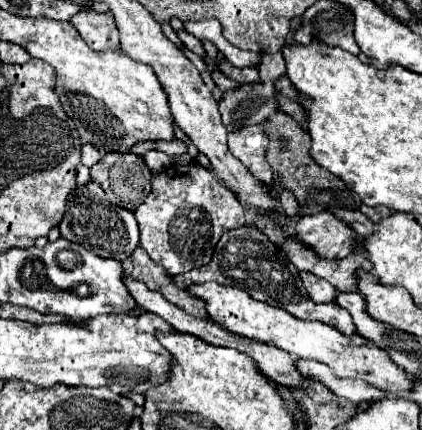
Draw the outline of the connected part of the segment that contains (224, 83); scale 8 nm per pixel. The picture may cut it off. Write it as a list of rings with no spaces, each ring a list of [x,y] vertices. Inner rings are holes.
[[[214,69],[214,71],[212,71],[212,79],[214,79],[214,83],[218,85],[218,89],[220,89],[220,91],[228,91],[228,89],[234,89],[234,87],[236,87],[236,83],[234,83],[232,79],[224,77],[218,69]]]

